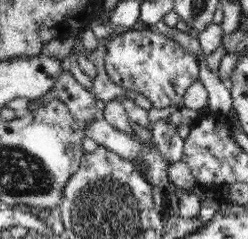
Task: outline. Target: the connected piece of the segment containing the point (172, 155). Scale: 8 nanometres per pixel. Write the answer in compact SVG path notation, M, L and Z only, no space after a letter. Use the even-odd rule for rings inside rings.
M167 118L160 119L154 124L151 132L158 151L169 164L182 161L184 139L178 135L176 125L168 122Z

